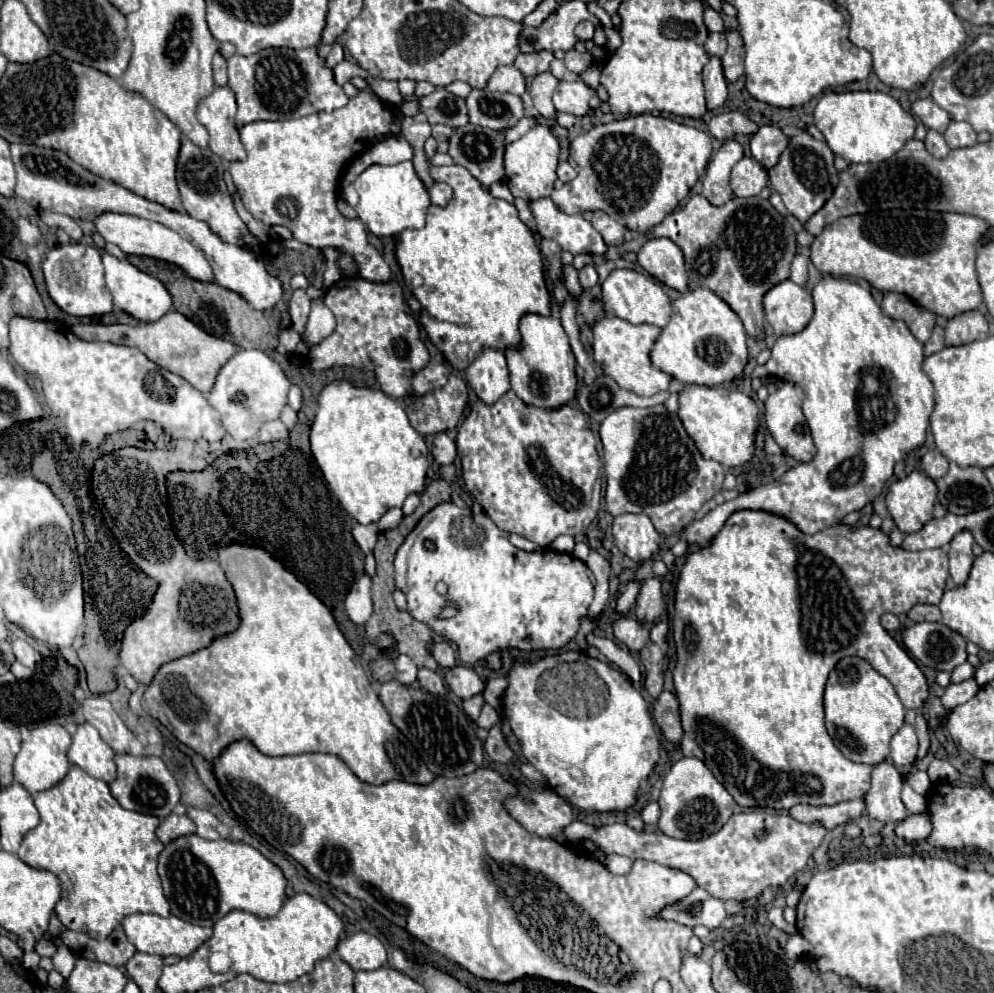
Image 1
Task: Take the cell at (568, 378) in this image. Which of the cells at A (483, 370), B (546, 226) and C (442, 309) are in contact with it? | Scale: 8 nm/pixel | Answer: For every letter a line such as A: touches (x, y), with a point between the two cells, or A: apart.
A: touches (508, 370)
B: apart
C: touches (520, 330)

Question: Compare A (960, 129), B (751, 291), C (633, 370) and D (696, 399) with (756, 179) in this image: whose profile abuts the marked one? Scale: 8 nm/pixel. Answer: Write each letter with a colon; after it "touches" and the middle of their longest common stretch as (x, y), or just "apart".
A: apart
B: touches (746, 197)
C: apart
D: apart

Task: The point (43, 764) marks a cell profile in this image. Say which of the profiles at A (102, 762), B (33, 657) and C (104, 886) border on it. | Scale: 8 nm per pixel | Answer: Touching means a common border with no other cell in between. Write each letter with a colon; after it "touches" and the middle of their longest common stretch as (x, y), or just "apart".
A: touches (66, 751)
B: apart
C: touches (56, 782)

